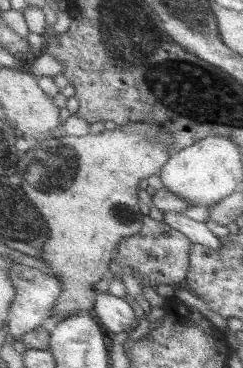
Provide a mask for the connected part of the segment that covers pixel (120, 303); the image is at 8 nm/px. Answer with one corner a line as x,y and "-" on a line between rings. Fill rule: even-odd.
110,293
100,294
93,310
101,325
113,336
128,334
136,329
140,323
136,309
123,297
116,297

